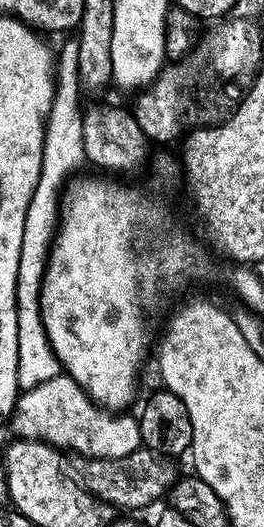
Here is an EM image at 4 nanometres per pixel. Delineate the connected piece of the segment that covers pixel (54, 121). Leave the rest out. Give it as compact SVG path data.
M70 66L66 76L57 77L56 84L52 110L46 117L46 145L42 151L40 178L28 202L28 212L24 214L24 242L20 242L20 266L16 274L18 387L22 390L35 388L40 386L40 382L48 382L48 378L60 375L60 361L46 336L44 311L42 312L38 295L42 292L42 275L46 272L46 255L50 252L50 239L53 238L54 232L56 236L56 225L60 220L60 193L67 181L75 175L73 172L77 170L78 163L83 163L84 160L82 151L84 108L78 105L80 85L77 67Z

